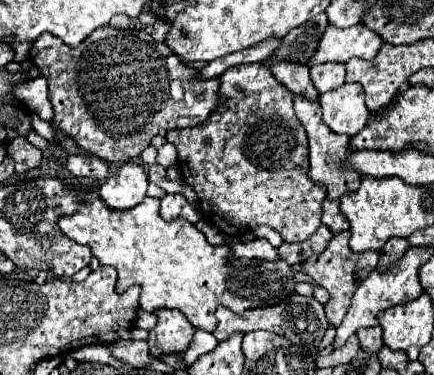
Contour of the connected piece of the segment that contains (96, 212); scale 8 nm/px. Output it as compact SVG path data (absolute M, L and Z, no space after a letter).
M81 187L81 189L83 189L83 193L79 193L79 195L83 195L83 199L89 203L81 203L81 207L75 215L61 217L59 219L61 231L75 243L89 245L101 265L111 265L117 269L117 273L119 273L117 287L115 287L117 293L127 291L131 285L141 285L139 303L141 303L141 309L147 313L153 313L157 309L179 309L191 321L193 327L213 333L217 327L215 309L219 305L223 305L235 313L243 313L243 311L255 309L255 307L271 307L275 303L283 303L295 293L295 279L293 279L295 271L283 259L279 259L279 261L261 261L261 259L229 261L227 245L219 245L219 247L209 245L205 235L201 231L197 231L195 225L191 225L183 219L175 219L175 221L167 223L159 215L159 199L145 197L143 203L139 203L137 207L133 207L129 211L113 211L105 203L101 203L97 189L93 189L93 187Z

